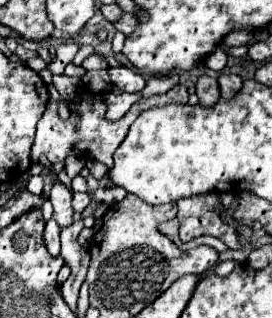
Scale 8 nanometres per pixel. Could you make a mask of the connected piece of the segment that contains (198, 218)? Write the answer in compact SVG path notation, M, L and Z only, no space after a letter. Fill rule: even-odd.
M218 193L194 195L178 201L178 221L180 221L180 239L188 243L200 235L218 237L228 249L240 249L236 229L220 221L220 199Z

